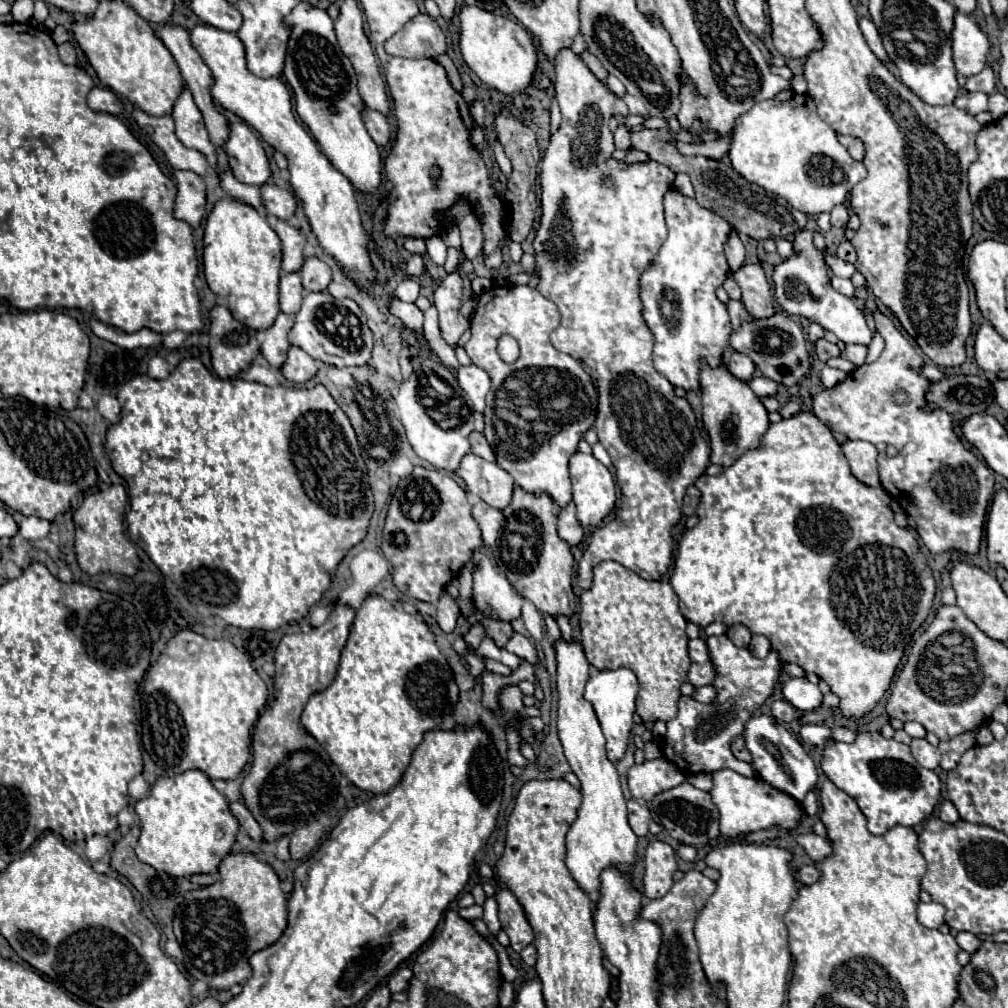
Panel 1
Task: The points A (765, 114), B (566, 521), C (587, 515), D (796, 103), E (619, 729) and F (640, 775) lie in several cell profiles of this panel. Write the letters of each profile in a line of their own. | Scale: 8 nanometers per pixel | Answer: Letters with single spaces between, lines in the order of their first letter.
A D
B
C
E
F

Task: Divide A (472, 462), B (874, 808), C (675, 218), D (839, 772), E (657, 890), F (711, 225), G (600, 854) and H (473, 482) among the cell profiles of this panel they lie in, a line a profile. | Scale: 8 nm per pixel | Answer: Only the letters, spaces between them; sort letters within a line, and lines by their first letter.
A H
B D
C F
E
G

